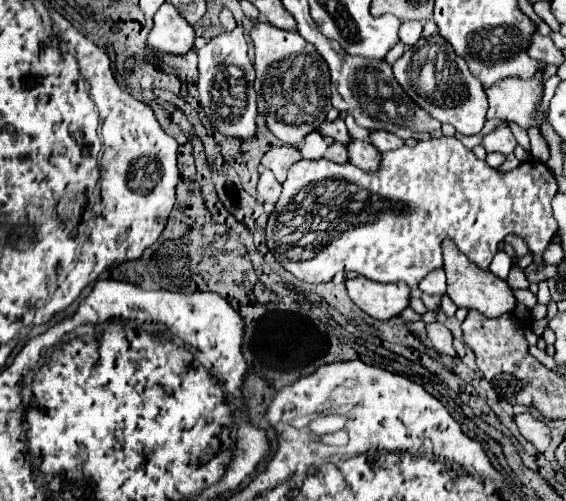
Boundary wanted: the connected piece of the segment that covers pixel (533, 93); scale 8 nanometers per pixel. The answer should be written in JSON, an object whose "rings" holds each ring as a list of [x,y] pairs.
{"rings":[[[536,75],[530,81],[506,79],[488,87],[486,89],[488,103],[490,103],[488,119],[496,117],[496,119],[514,121],[524,129],[528,129],[532,123],[540,125],[540,121],[546,117],[546,113],[536,115],[536,107],[542,97],[540,77],[542,75]]]}

